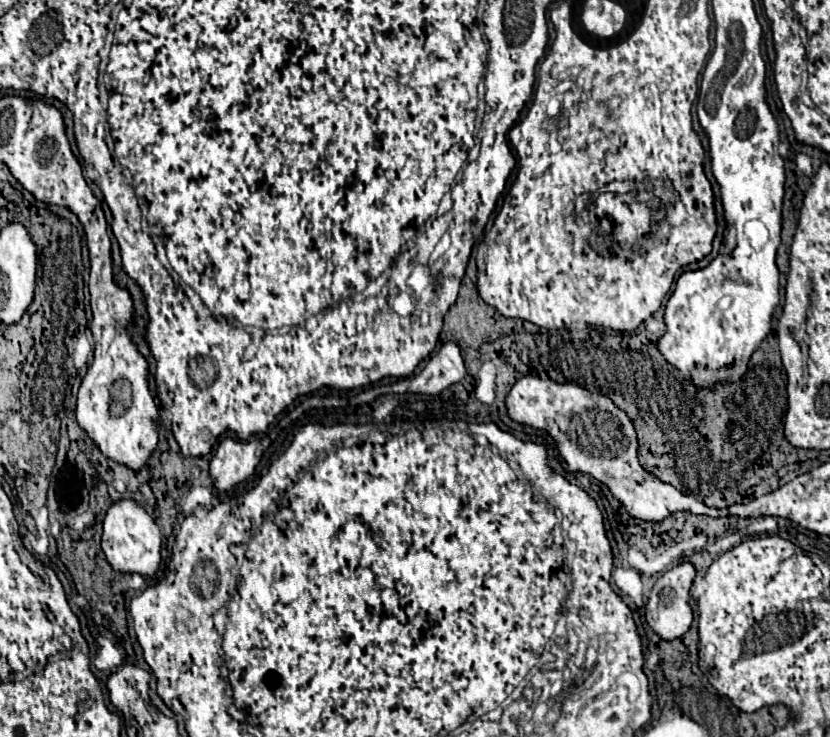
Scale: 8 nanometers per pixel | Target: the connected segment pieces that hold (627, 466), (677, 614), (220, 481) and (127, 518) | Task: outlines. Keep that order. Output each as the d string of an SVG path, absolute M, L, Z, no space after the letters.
M530 375L530 377L522 377L522 379L516 381L512 391L508 393L506 405L508 405L508 415L514 421L530 425L534 429L546 429L554 437L560 455L568 463L568 469L590 473L592 477L596 477L598 481L608 485L612 495L626 507L626 511L632 517L642 519L642 521L662 521L664 517L668 517L674 511L690 511L690 513L696 513L696 515L710 515L710 517L722 517L724 515L724 509L714 509L714 507L704 505L698 497L692 497L692 495L678 491L676 487L660 481L654 473L646 471L640 465L640 461L638 461L638 437L636 437L636 429L632 425L632 419L610 397L606 397L602 393L590 393L588 389L574 385L574 383L556 383L552 379L540 379L540 377Z
M682 561L676 567L668 569L652 587L650 599L646 603L646 619L648 625L666 641L682 637L692 625L692 607L690 607L690 587L696 577L696 567L690 561Z
M226 437L210 463L210 475L214 477L216 489L226 491L236 483L248 479L254 473L263 452L264 448L258 439L240 441Z
M118 499L112 503L112 507L104 517L102 551L106 553L108 563L116 571L128 571L152 577L160 565L160 545L162 545L160 527L142 505L138 505L134 499Z

